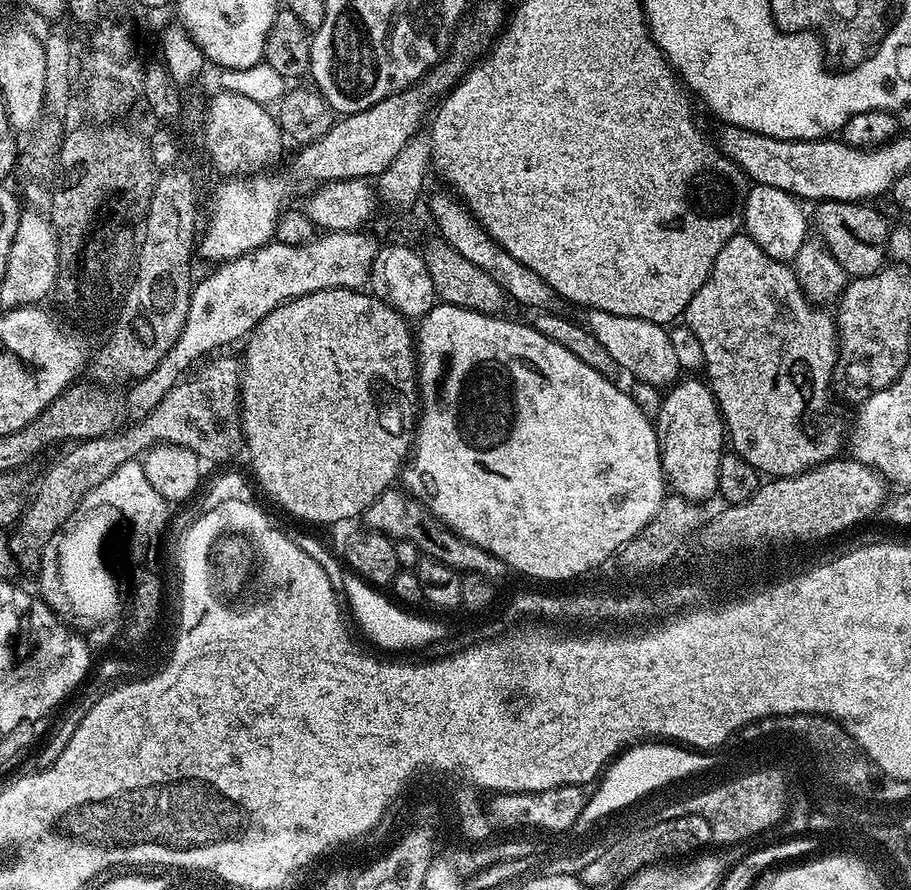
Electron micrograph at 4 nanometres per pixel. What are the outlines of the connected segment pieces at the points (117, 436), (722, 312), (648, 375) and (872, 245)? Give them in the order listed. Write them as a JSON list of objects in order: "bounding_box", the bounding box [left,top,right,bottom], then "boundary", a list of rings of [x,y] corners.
[{"bounding_box":[8,360,242,573],"boundary":[[[216,360],[213,364],[207,364],[203,365],[205,368],[193,380],[188,378],[174,385],[166,394],[166,398],[162,398],[162,402],[158,402],[158,406],[151,414],[139,422],[128,426],[132,428],[126,429],[125,432],[116,430],[109,435],[99,436],[93,440],[82,440],[73,443],[69,447],[72,449],[65,456],[58,457],[45,470],[44,477],[40,480],[40,485],[38,483],[35,485],[34,491],[31,493],[27,503],[27,508],[24,509],[24,512],[20,515],[20,519],[14,524],[8,538],[10,554],[16,559],[17,569],[21,573],[39,573],[43,550],[50,537],[50,527],[48,528],[48,524],[61,526],[67,523],[80,506],[85,494],[94,489],[94,486],[98,486],[98,482],[106,482],[106,478],[110,478],[110,474],[114,474],[114,470],[118,470],[118,466],[143,457],[144,453],[155,446],[155,444],[177,444],[186,450],[190,450],[195,456],[219,457],[229,452],[234,443],[242,442],[242,433],[240,431],[241,365],[237,361],[235,364],[232,360]]]},{"bounding_box":[686,234,846,478],"boundary":[[[737,234],[722,246],[706,282],[694,294],[686,325],[702,342],[707,383],[724,417],[731,451],[768,478],[797,476],[841,455],[846,424],[828,413],[838,333],[833,317],[804,296],[791,267],[770,258],[747,234]]]},{"bounding_box":[586,309,681,388],"boundary":[[[591,309],[587,313],[586,327],[602,342],[621,369],[631,372],[634,377],[650,385],[666,388],[681,377],[676,350],[672,345],[669,331],[661,324],[647,322],[642,318],[606,314],[606,310]]]},{"bounding_box":[814,200,890,278],"boundary":[[[822,200],[815,205],[814,232],[820,243],[826,245],[830,254],[838,258],[838,266],[846,270],[850,278],[869,276],[885,267],[889,255],[888,234],[890,223],[873,205],[854,200]]]}]

